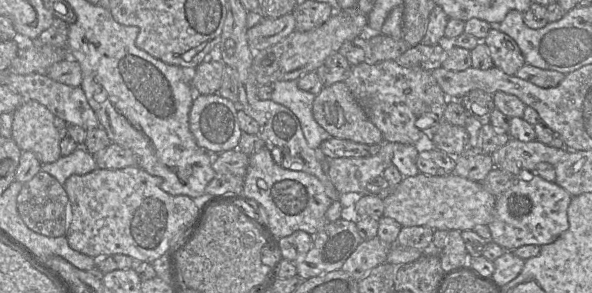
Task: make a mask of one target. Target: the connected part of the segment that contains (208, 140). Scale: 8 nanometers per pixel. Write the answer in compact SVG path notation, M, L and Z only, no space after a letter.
M196 94L189 112L189 128L199 147L210 154L238 149L242 130L240 128L237 111L239 107L232 101L215 94Z

